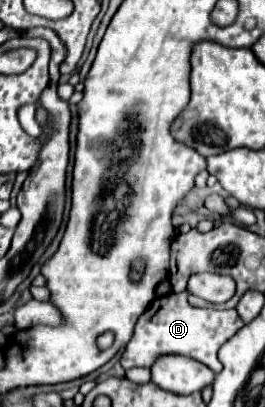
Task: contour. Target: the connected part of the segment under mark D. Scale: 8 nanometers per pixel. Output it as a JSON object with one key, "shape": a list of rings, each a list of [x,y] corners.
{"shape":[[[166,294],[156,298],[156,306],[146,308],[146,312],[138,318],[134,336],[126,344],[124,354],[120,358],[120,364],[124,370],[130,370],[134,366],[146,366],[150,368],[160,356],[166,354],[180,354],[194,358],[202,364],[206,364],[216,374],[222,370],[222,364],[218,360],[220,346],[234,336],[244,322],[240,320],[236,310],[216,310],[216,308],[194,308],[188,304],[186,294]]]}

